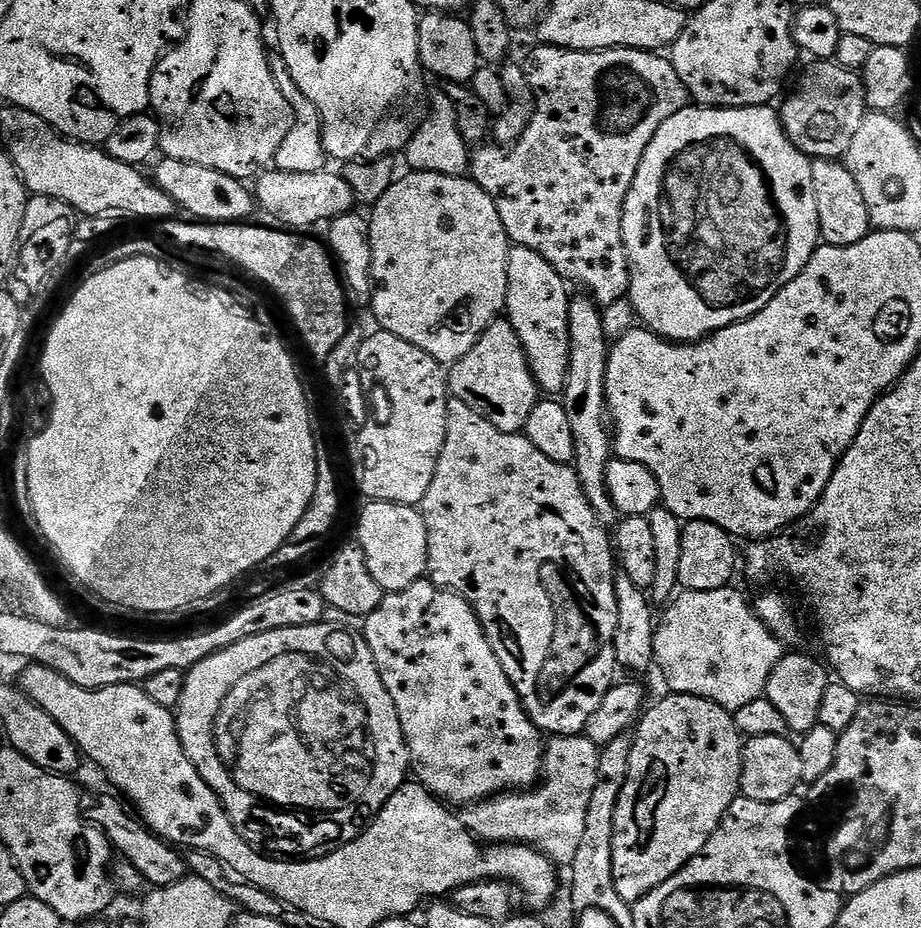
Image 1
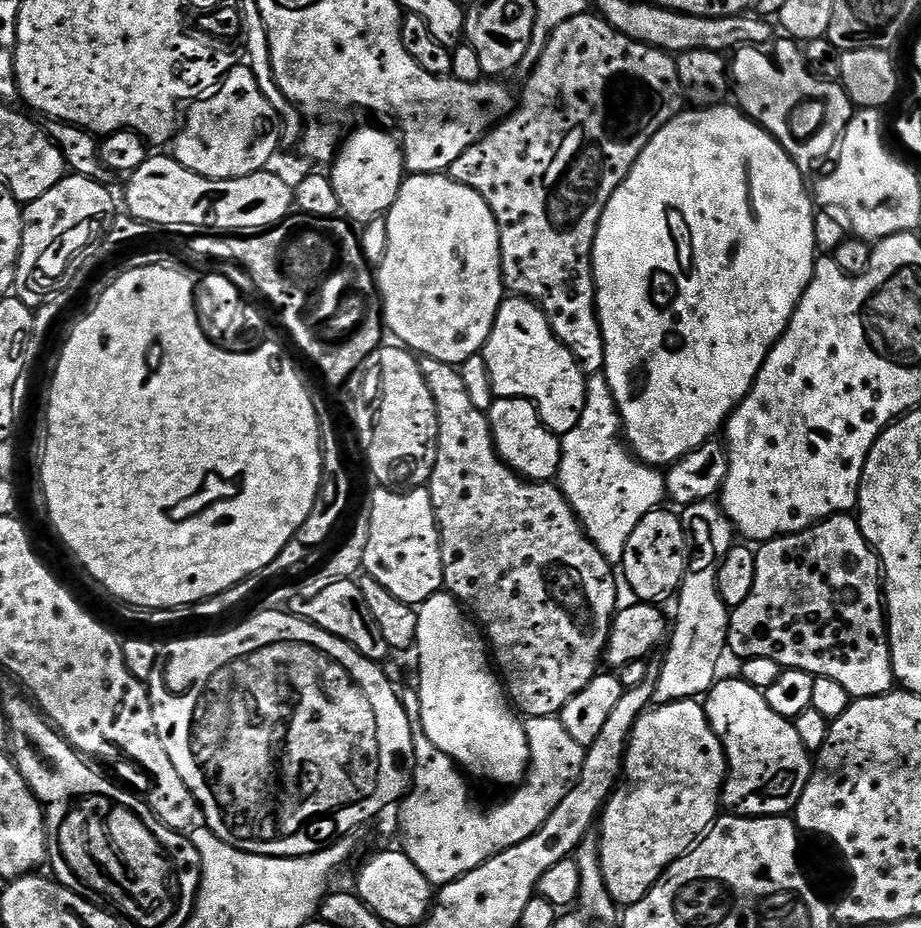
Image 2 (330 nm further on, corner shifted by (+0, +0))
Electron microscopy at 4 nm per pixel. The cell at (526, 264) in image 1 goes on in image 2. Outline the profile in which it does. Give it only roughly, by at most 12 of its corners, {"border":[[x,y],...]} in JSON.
{"border":[[501,302],[483,360],[493,397],[561,438],[586,373],[535,302]]}

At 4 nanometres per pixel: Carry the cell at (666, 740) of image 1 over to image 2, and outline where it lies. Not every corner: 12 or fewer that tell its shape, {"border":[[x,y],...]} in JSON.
{"border":[[699,699],[641,714],[598,820],[617,906],[721,815],[728,759]]}

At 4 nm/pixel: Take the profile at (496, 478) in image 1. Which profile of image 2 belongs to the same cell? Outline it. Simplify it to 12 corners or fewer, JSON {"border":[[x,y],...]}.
{"border":[[461,369],[426,487],[444,588],[511,703],[601,671],[617,573],[555,483],[501,460]]}

